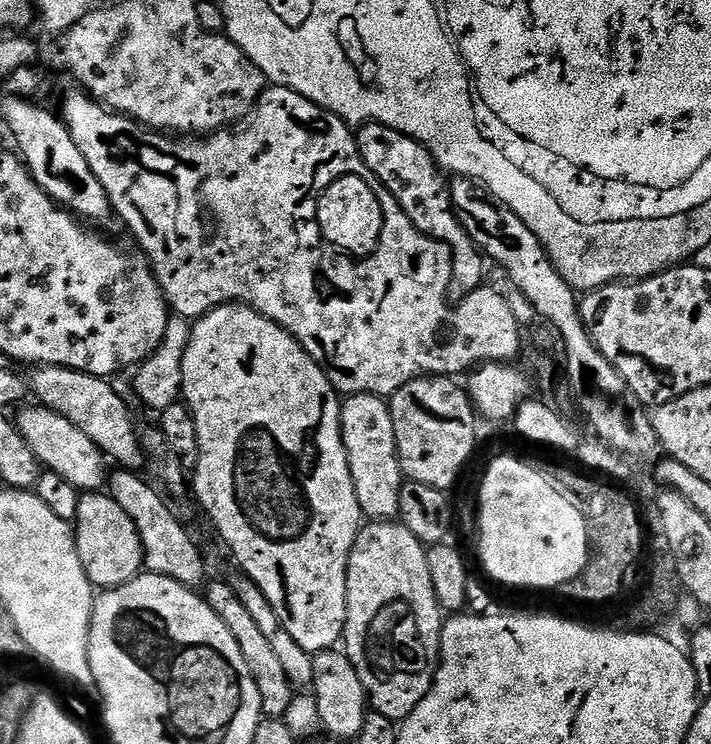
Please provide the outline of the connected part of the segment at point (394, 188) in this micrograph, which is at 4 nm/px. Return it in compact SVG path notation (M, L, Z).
M365 124L355 133L355 137L360 157L368 169L388 187L390 194L394 194L405 214L429 233L438 234L439 239L451 241L451 236L458 232L457 225L451 219L440 220L444 211L447 213L450 208L450 184L447 179L444 181L445 173L432 153L410 138L407 132L394 130L391 124Z

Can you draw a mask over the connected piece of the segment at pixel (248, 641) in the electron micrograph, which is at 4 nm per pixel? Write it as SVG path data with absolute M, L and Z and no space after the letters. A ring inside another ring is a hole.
M216 580L210 584L203 589L202 595L214 610L214 614L218 614L222 622L226 622L230 634L234 634L234 642L238 642L238 650L242 650L242 658L246 658L250 674L254 674L254 686L258 686L263 715L268 718L283 718L294 697L294 687L290 678L286 676L286 669L281 665L280 659L277 659L277 654L269 645L268 639L261 633L261 628L253 621L253 616L242 606L242 601L235 593L233 585L228 580L227 582Z

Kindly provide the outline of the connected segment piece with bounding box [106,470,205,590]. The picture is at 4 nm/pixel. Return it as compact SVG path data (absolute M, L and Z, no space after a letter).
M116 470L109 475L106 488L114 502L118 502L122 510L126 510L130 522L134 522L138 530L144 551L144 568L184 584L187 588L199 589L205 583L204 556L200 553L199 546L192 541L183 522L172 513L171 506L167 504L169 501L159 491L156 493L142 476L139 471Z

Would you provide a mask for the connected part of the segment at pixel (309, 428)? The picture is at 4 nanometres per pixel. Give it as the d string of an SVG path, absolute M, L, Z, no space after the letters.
M234 303L218 306L192 324L190 346L182 362L182 400L192 411L194 426L198 426L198 462L194 469L196 477L193 480L191 477L190 484L194 489L194 496L196 492L197 498L200 499L205 514L212 519L217 534L224 539L225 546L240 563L239 571L257 584L258 590L265 595L274 614L281 620L281 626L302 649L311 654L335 649L341 643L346 626L346 610L349 608L346 594L348 559L362 527L358 494L354 490L354 478L350 474L348 455L340 429L341 393L328 381L328 376L320 369L320 364L310 358L305 348L285 328L258 314L246 304Z

